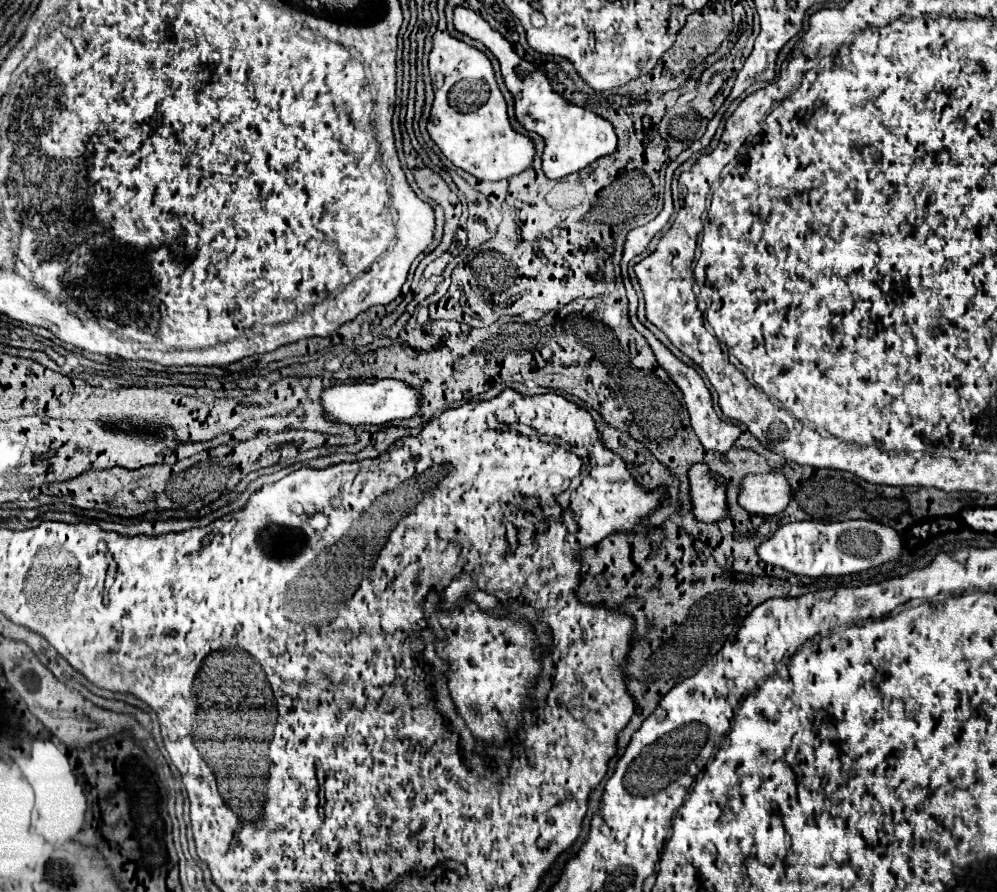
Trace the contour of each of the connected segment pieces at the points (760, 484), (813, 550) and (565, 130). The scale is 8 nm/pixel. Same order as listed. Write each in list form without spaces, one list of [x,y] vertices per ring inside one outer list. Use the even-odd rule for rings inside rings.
[[[746,474],[740,482],[738,504],[758,516],[774,516],[784,510],[784,504],[790,500],[788,480],[784,474]]]
[[[844,520],[844,522],[788,522],[780,526],[756,550],[762,562],[780,566],[788,572],[818,578],[856,574],[888,560],[896,560],[904,552],[902,536],[876,520]]]
[[[456,6],[454,8],[454,28],[472,40],[480,40],[500,62],[502,78],[510,94],[514,96],[514,114],[516,120],[528,130],[536,132],[544,138],[544,156],[542,156],[542,170],[548,178],[560,180],[568,174],[574,174],[586,166],[590,166],[594,160],[608,156],[616,150],[616,134],[608,120],[596,116],[594,112],[574,106],[560,98],[556,92],[552,92],[552,86],[546,78],[546,74],[526,60],[522,60],[510,46],[506,38],[498,30],[494,30],[480,14],[476,14],[470,8]]]

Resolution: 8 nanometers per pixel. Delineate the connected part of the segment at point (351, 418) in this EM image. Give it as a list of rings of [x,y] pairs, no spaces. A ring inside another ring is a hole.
[[[378,380],[372,384],[334,384],[320,392],[322,412],[328,422],[348,424],[348,426],[382,426],[390,420],[412,418],[418,414],[418,392],[412,392],[406,384],[396,380]]]

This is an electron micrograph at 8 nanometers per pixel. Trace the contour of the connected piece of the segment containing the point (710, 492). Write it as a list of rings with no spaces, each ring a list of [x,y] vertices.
[[[692,464],[688,470],[690,480],[690,504],[694,520],[716,522],[728,514],[724,480],[708,470],[706,464]]]

